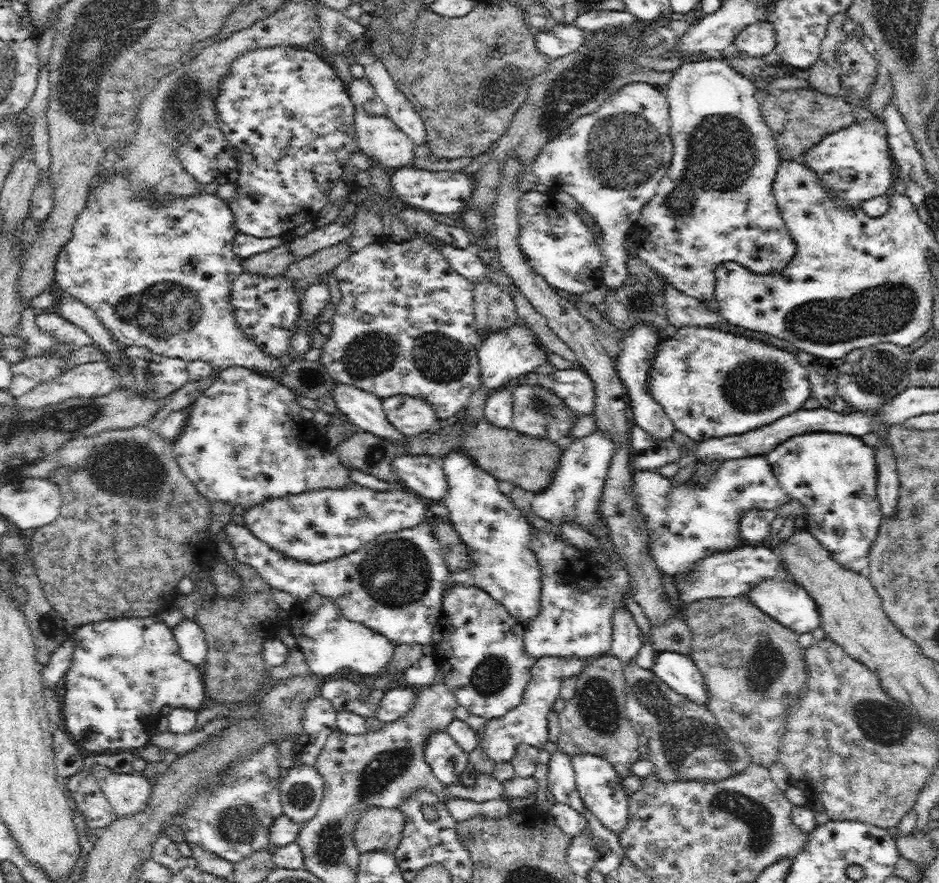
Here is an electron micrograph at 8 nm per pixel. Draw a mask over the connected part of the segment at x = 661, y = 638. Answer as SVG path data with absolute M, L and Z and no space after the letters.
M678 617L666 620L664 624L654 626L650 623L649 640L653 642L653 648L657 652L679 652L680 654L690 655L692 646L692 631L684 619Z

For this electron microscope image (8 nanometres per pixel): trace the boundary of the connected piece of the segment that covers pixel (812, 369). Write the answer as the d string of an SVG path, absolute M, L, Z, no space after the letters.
M799 350L798 357L808 372L810 397L816 398L824 408L841 413L848 411L849 404L836 387L838 374L835 361L802 350Z

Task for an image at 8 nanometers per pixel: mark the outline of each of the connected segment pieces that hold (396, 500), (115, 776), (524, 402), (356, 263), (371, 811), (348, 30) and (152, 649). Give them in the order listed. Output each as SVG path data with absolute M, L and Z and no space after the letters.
M352 482L348 488L322 488L264 500L262 504L248 508L243 517L245 526L270 548L276 549L288 558L303 560L306 564L318 564L324 560L356 552L360 546L384 533L415 527L427 519L426 516L430 512L426 510L427 507L422 503L421 497L410 492L401 482L396 489L389 491L375 491Z
M96 766L93 773L104 802L113 806L114 816L134 816L146 808L153 788L146 776L117 773L106 766Z
M520 384L513 392L512 428L518 432L555 443L560 438L570 436L577 420L576 413L566 407L566 403L558 395L540 384Z
M416 235L402 242L389 240L384 242L384 244L368 244L362 250L354 252L347 260L344 260L333 271L333 274L338 279L342 301L336 307L336 314L334 314L331 322L332 330L328 335L328 341L321 347L322 354L320 354L319 360L327 369L329 376L336 383L352 385L366 392L373 392L381 399L387 399L394 395L420 397L420 399L424 399L424 401L432 405L432 409L436 411L436 418L438 420L454 416L460 408L467 405L471 394L480 388L480 384L482 384L482 379L480 379L479 354L477 353L475 342L478 339L475 313L473 310L473 290L475 284L458 274L458 272L455 272L445 256L433 246L429 238Z
M370 807L358 817L354 842L360 855L373 851L396 851L406 817L398 807Z
M320 5L319 11L319 43L326 50L342 54L353 41L364 39L365 26L346 18L341 11L326 5Z
M155 615L88 623L74 630L73 638L74 654L62 682L66 688L66 694L62 697L62 727L76 744L90 752L142 750L149 743L164 706L198 712L200 704L204 702L201 669L182 658L172 629Z

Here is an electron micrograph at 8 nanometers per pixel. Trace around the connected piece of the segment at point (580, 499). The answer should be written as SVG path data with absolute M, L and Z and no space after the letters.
M593 431L588 436L575 439L562 450L560 464L552 472L552 482L542 492L532 492L532 511L536 516L550 522L561 524L578 523L590 534L599 531L600 499L607 477L610 460L614 456L614 443L608 433Z

